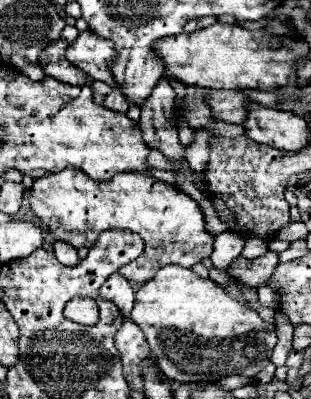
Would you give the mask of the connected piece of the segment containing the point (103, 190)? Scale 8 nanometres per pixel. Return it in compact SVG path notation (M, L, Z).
M68 166L56 174L44 174L34 180L30 188L30 208L54 240L68 242L74 248L90 248L96 236L106 228L124 228L140 234L144 240L144 252L140 258L118 270L134 284L152 280L162 266L178 264L192 268L194 262L212 254L214 238L204 228L206 224L198 204L178 188L148 178L146 174L128 172L116 174L116 178L110 178L108 182L92 182L82 170Z

